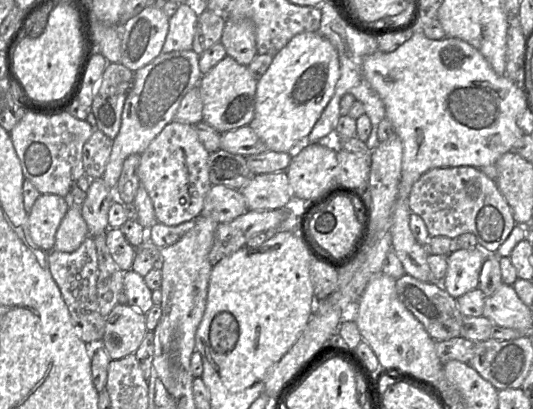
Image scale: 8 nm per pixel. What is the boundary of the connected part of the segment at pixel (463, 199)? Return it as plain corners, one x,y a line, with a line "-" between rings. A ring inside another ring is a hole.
472,166
439,167
425,172
411,189
409,207
411,212
423,219
430,237
445,236
456,239
461,234
472,233
477,238
478,246
487,254
496,254
517,224
511,207
495,181

